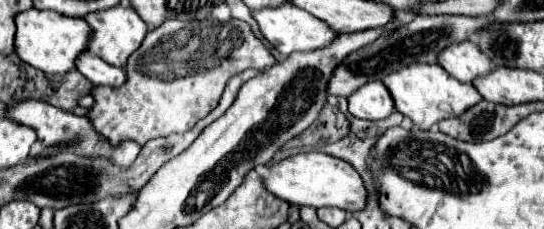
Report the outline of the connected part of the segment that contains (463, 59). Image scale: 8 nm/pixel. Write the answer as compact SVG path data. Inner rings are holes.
M468 39L464 43L452 43L452 47L444 47L444 51L440 51L438 63L462 83L472 83L476 77L490 71L488 57L474 41Z

